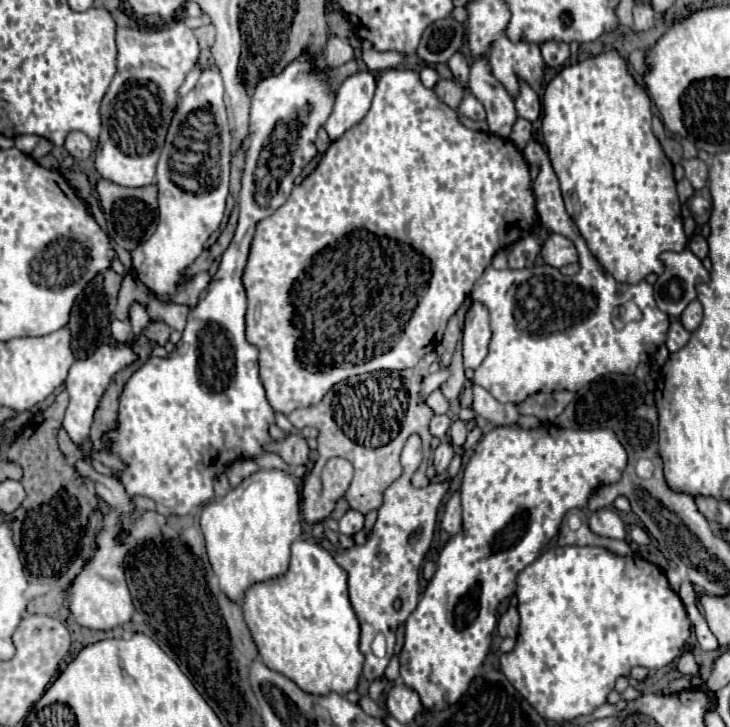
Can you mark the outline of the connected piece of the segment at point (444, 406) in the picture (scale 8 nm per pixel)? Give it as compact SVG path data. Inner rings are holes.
M436 390L426 404L434 410L434 414L448 414L448 400L442 396L440 390Z

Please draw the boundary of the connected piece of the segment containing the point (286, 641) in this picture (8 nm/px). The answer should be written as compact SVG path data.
M296 540L296 542L292 544L292 558L290 558L288 572L282 574L282 576L276 576L276 578L270 578L270 580L252 584L252 586L244 592L240 608L242 608L244 620L246 620L246 624L248 624L248 630L250 630L250 634L252 634L252 640L254 640L254 644L256 644L256 648L258 648L258 654L260 654L262 662L264 662L270 670L276 670L276 672L284 674L286 678L290 678L292 682L296 682L296 684L298 684L304 692L308 692L308 694L320 694L320 696L330 694L330 692L346 694L346 692L350 692L350 690L354 690L354 688L358 686L358 678L360 678L360 674L362 674L364 656L362 656L360 650L358 650L358 638L360 638L358 618L356 618L356 614L354 614L354 610L352 610L352 604L350 604L350 600L348 600L348 574L336 564L334 556L332 556L326 548L322 548L318 542L314 542L314 540Z

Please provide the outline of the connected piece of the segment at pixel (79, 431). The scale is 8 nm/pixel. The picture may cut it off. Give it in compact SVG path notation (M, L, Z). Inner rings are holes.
M118 342L116 346L100 346L90 358L72 364L68 378L66 378L66 390L70 394L70 404L68 404L68 410L64 416L64 430L68 432L70 440L76 446L84 446L84 442L88 440L90 426L94 422L94 412L96 412L106 388L110 386L114 374L128 368L136 360L138 360L138 354L132 348L126 348L126 342Z

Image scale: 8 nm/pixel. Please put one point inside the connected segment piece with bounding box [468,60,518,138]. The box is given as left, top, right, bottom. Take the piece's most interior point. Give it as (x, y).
(501, 113)

